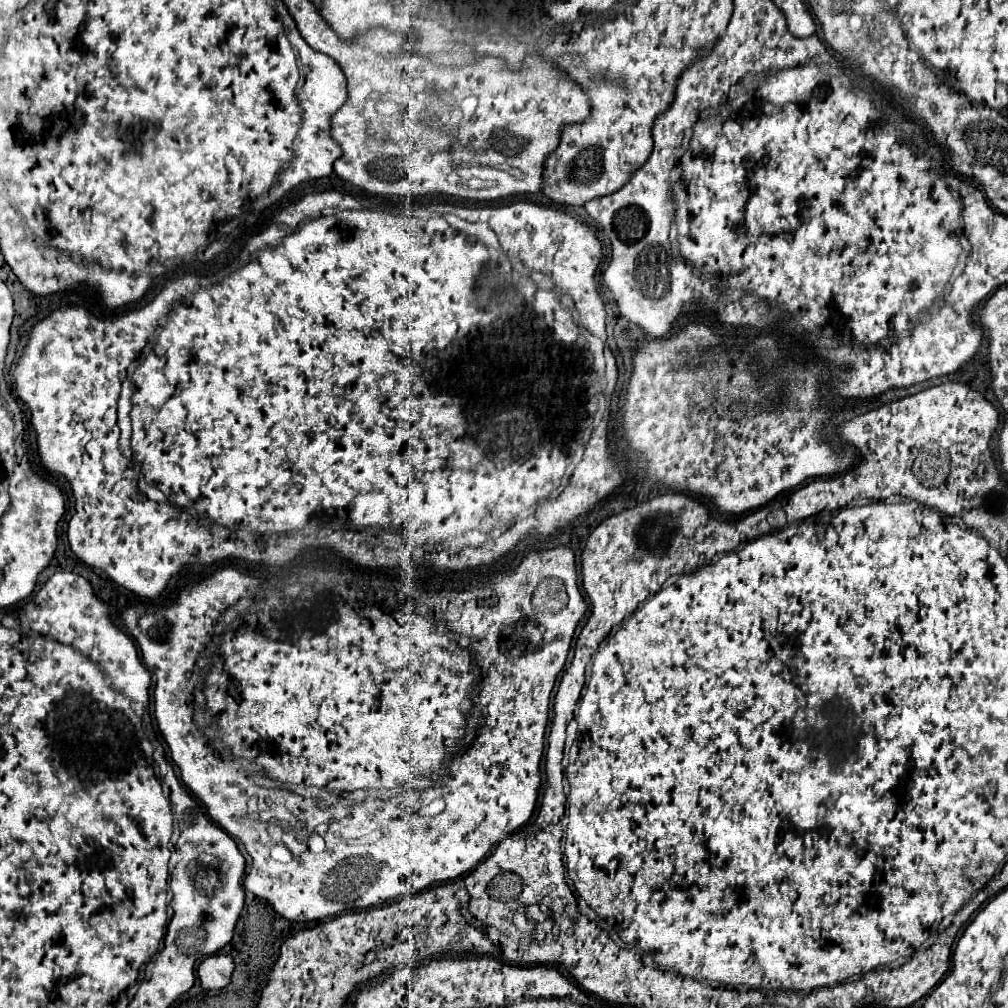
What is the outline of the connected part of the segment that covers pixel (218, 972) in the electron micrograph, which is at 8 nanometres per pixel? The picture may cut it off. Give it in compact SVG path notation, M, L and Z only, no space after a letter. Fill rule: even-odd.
M209 955L199 963L199 981L203 989L223 989L231 981L233 973L233 959L229 955Z

